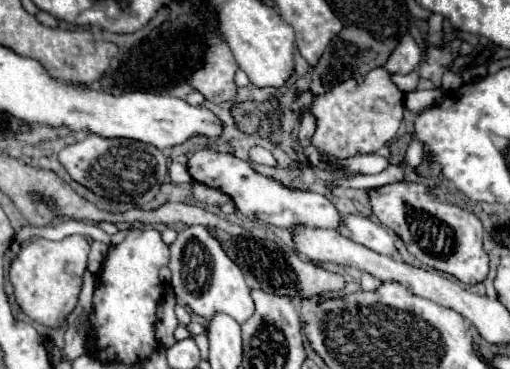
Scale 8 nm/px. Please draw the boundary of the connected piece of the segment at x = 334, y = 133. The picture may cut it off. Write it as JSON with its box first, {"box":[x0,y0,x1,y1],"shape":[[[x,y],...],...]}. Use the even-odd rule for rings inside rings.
{"box":[292,67,404,153],"shape":[[[378,67],[370,71],[364,79],[348,79],[336,85],[324,95],[314,97],[312,93],[302,93],[294,99],[292,109],[312,111],[318,119],[312,145],[324,153],[374,153],[390,139],[396,137],[404,113],[404,93],[392,83],[390,75]]]}

